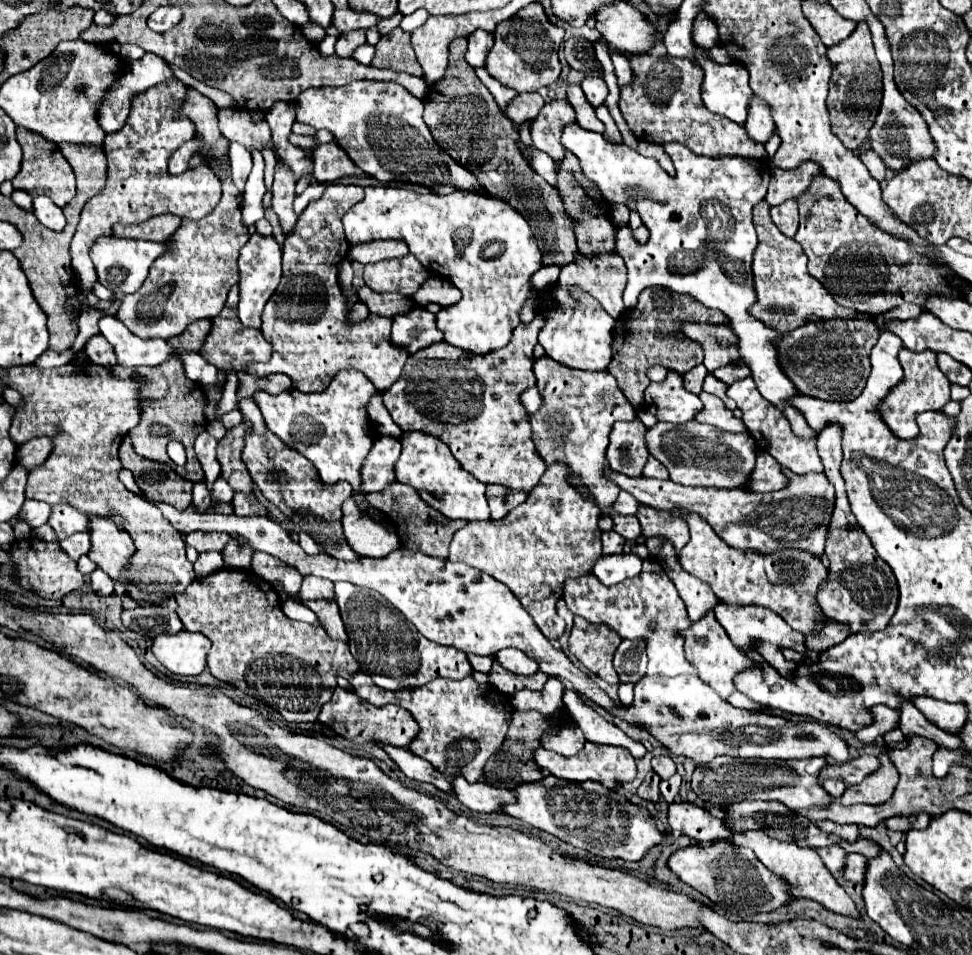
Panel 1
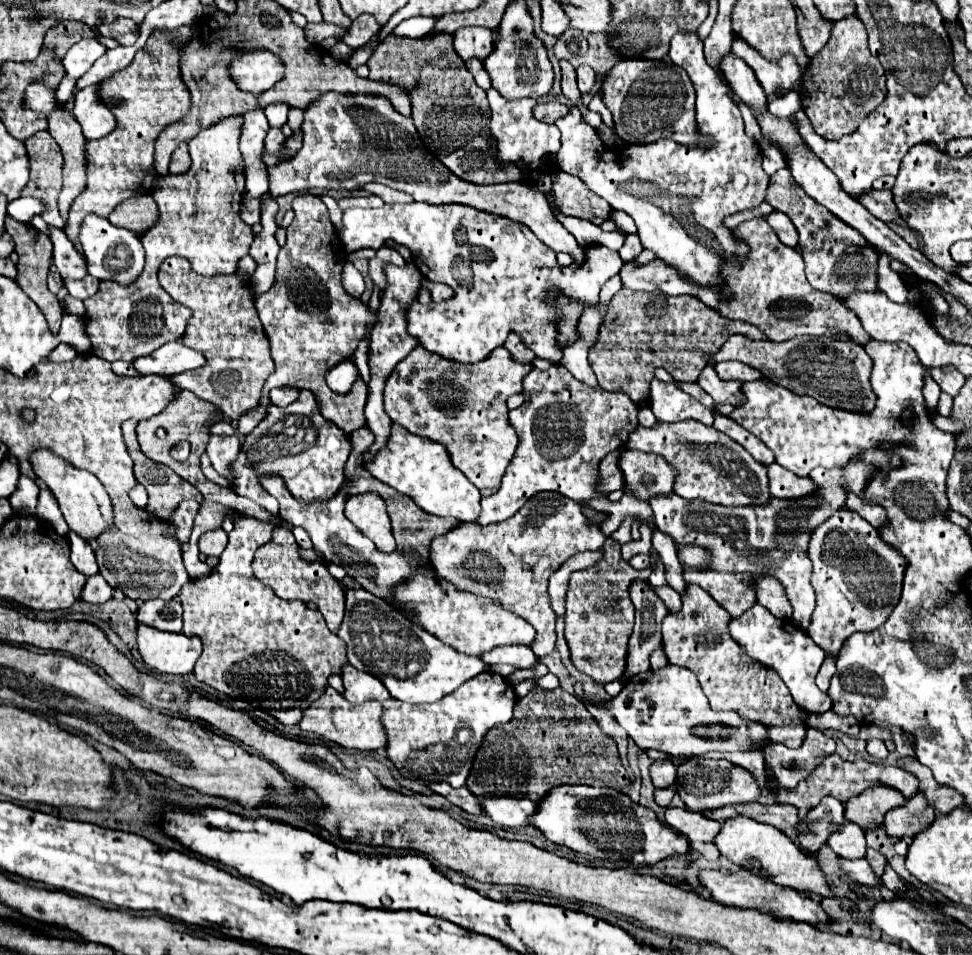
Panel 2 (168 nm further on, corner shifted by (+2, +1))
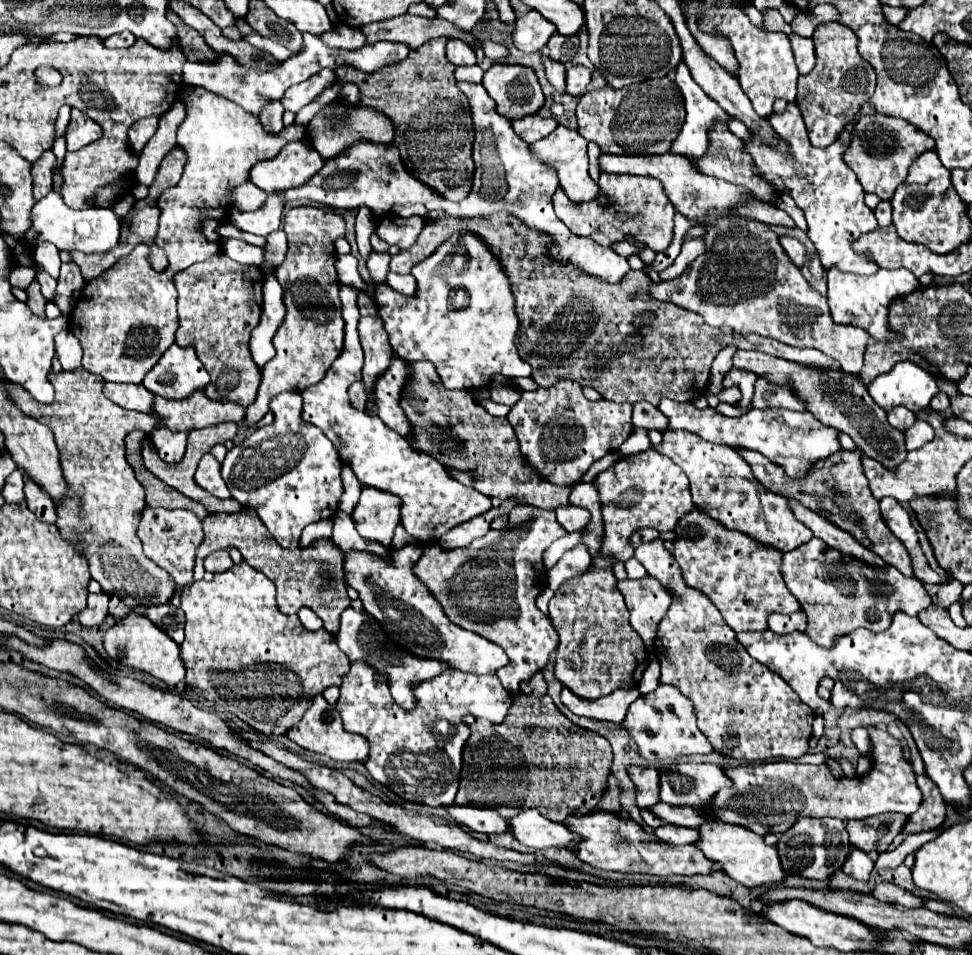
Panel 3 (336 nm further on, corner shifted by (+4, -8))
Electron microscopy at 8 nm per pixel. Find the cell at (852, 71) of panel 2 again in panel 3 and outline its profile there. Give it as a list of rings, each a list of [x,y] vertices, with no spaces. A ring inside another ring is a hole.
[[[821,23],[813,33],[815,43],[815,57],[817,65],[815,69],[799,77],[799,89],[797,89],[797,105],[803,113],[809,139],[815,147],[829,147],[837,135],[843,131],[843,127],[853,121],[857,111],[863,103],[869,101],[869,97],[875,91],[875,71],[873,67],[863,61],[863,57],[857,51],[857,37],[855,33],[839,23]]]

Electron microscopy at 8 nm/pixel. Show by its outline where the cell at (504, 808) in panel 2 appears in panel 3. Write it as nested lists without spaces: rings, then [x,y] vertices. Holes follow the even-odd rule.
[[[525,809],[509,823],[511,833],[517,837],[519,843],[539,851],[549,847],[567,847],[581,841],[581,837],[577,837],[577,833],[573,833],[567,825],[545,819],[537,809]]]

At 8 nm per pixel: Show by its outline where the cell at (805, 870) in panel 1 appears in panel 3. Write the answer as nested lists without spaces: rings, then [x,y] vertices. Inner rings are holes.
[[[703,821],[699,825],[699,833],[701,833],[701,841],[697,841],[697,847],[703,851],[703,855],[707,859],[713,859],[737,883],[753,889],[753,887],[769,883],[769,881],[785,879],[777,849],[771,845],[765,845],[761,835],[757,835],[741,825],[729,825],[729,823],[721,823],[721,821]]]

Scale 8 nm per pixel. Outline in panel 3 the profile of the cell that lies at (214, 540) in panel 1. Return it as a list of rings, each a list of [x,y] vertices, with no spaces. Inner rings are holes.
[[[215,551],[205,559],[205,569],[209,573],[223,573],[225,569],[233,567],[233,559],[229,557],[227,551]]]

